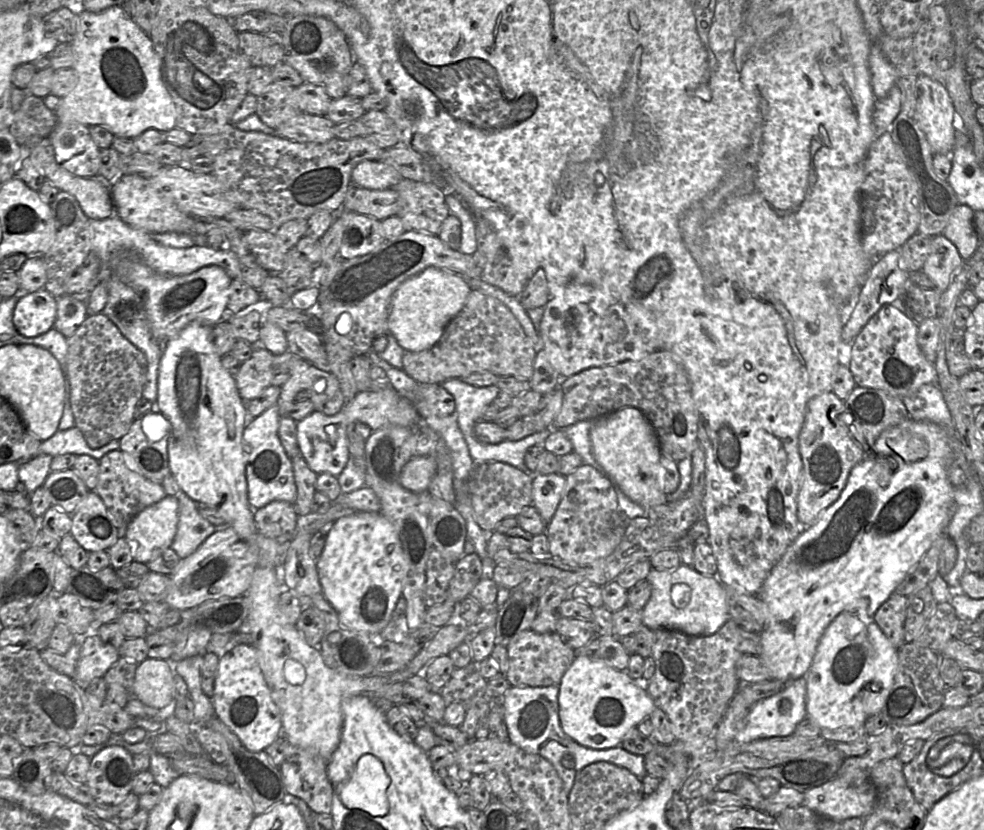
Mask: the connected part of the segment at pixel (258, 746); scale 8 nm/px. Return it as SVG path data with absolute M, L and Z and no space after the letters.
M237 644L219 660L214 694L211 698L215 715L240 739L252 752L264 751L282 735L282 714L273 700L272 689L266 681L257 659L257 653L250 644Z

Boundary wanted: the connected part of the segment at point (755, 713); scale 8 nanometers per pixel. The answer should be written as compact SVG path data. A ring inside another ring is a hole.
M801 677L787 685L779 693L755 703L748 715L745 727L738 733L738 743L750 743L756 740L785 737L795 734L797 725L806 717L807 680Z

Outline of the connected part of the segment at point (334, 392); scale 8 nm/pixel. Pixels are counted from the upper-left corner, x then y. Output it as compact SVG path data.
M291 352L273 355L272 359L274 366L283 363L290 369L290 378L282 385L276 403L280 417L289 416L297 392L304 388L309 390L315 410L325 415L335 415L345 405L339 381L331 372L316 368Z

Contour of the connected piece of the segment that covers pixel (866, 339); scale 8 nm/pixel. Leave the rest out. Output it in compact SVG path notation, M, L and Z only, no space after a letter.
M896 304L883 305L854 340L850 372L857 386L882 390L899 398L913 395L925 384L937 385L934 363L927 360L917 343L918 324Z

